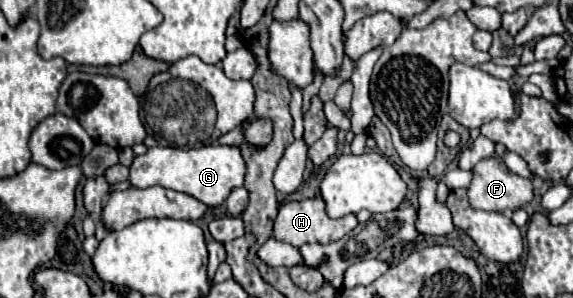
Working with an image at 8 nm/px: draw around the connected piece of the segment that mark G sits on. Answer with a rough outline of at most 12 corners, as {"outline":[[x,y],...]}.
{"outline":[[151,147],[129,181],[219,207],[243,185],[239,147]]}

